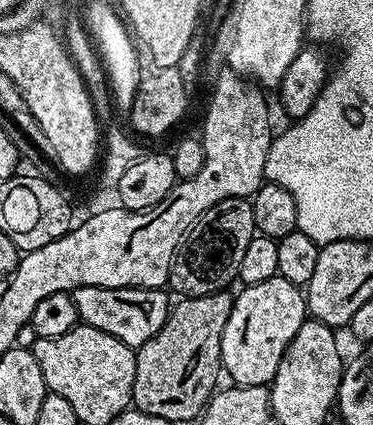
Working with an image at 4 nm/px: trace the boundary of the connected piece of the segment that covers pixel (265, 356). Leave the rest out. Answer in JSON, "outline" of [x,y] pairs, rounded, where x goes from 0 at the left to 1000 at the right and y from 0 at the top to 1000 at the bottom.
{"outline":[[[740,645],[710,664],[665,668],[649,680],[643,696],[627,699],[630,718],[614,739],[614,758],[603,758],[603,786],[592,795],[592,866],[601,878],[622,885],[627,901],[641,908],[716,908],[743,880],[743,861],[796,776],[812,765],[826,741],[823,708],[804,671],[775,664]]]}

